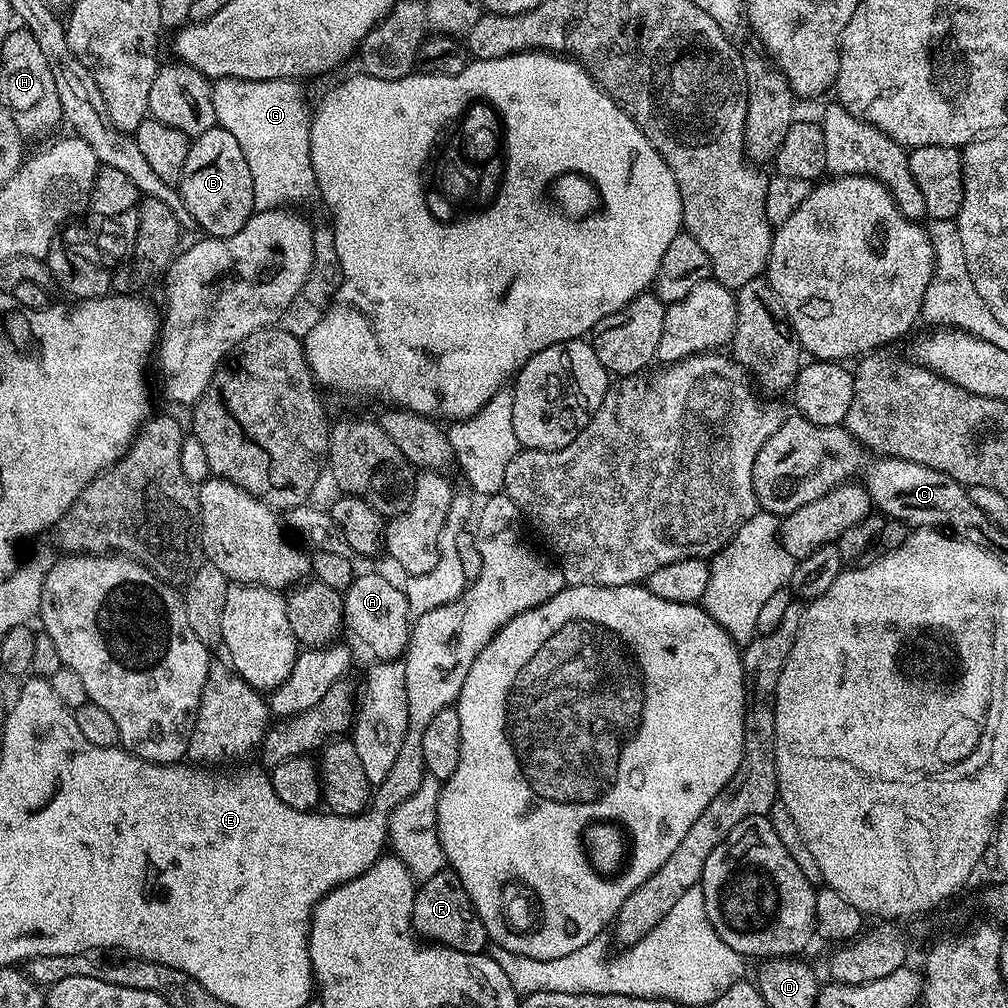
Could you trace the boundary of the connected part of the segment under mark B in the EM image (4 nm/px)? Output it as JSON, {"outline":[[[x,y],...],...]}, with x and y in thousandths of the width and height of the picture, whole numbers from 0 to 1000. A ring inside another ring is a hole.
{"outline":[[[217,125],[204,129],[188,142],[177,189],[195,227],[206,234],[236,232],[250,211],[255,209],[252,204],[252,177],[248,177],[244,153],[240,153],[236,137]]]}

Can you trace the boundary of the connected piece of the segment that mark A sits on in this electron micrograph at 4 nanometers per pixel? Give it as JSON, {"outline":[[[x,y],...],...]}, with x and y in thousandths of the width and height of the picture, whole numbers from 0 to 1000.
{"outline":[[[369,567],[352,570],[340,588],[342,622],[373,651],[376,656],[394,655],[407,639],[409,608],[400,584],[383,572]]]}

